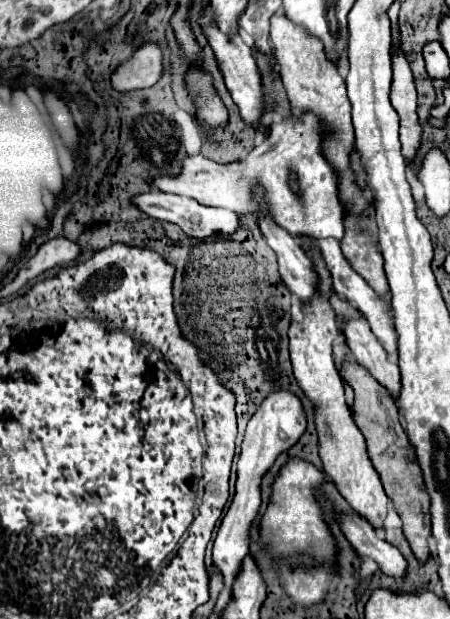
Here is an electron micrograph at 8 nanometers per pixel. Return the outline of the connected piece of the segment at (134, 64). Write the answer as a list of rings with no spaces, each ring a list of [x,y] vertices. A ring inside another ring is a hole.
[[[157,42],[141,44],[129,60],[119,64],[111,74],[111,86],[117,92],[153,86],[163,74],[163,52]]]

